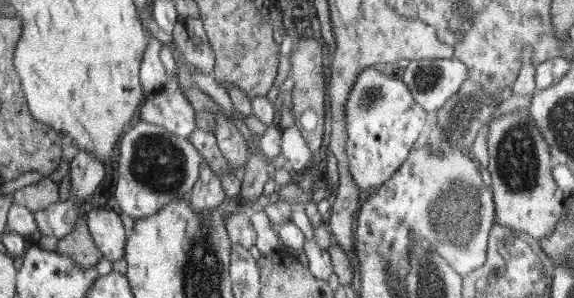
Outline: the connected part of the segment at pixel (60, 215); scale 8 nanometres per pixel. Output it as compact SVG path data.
M70 196L65 202L51 203L48 207L33 212L33 216L41 235L52 235L59 240L75 228L82 211L80 203Z

